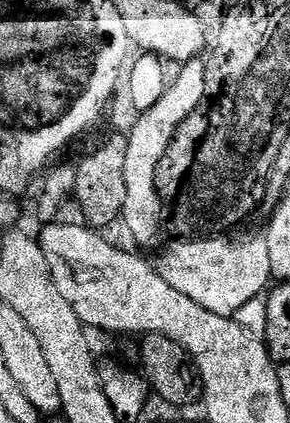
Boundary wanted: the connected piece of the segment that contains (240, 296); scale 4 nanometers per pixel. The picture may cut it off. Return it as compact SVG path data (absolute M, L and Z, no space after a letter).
M217 235L203 240L172 240L172 245L159 258L154 258L155 271L165 283L169 283L169 287L173 287L173 291L189 295L189 299L207 311L225 317L234 316L247 301L264 294L273 276L263 235L241 237L237 243L232 243L229 238Z

